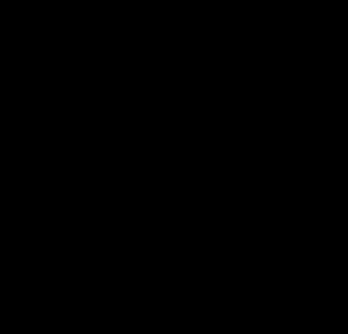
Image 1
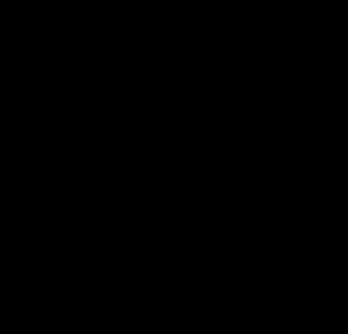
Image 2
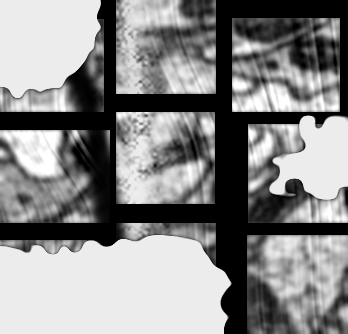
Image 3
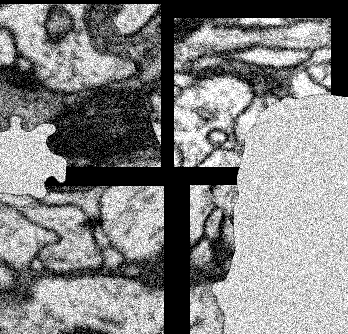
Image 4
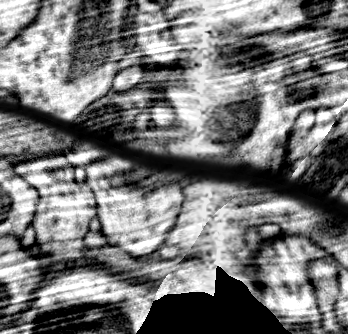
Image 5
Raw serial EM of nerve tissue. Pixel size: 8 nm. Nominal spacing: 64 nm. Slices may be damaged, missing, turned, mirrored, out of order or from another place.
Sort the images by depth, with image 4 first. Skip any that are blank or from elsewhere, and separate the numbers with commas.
4, 5, 3

